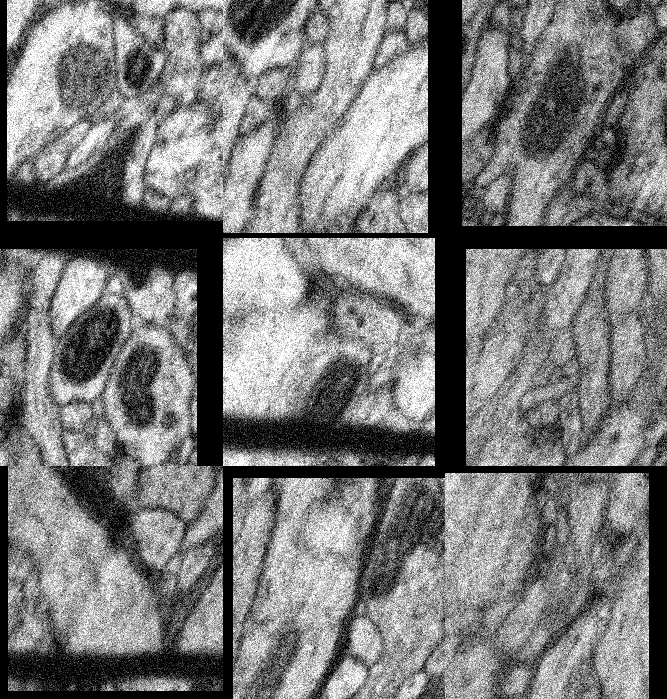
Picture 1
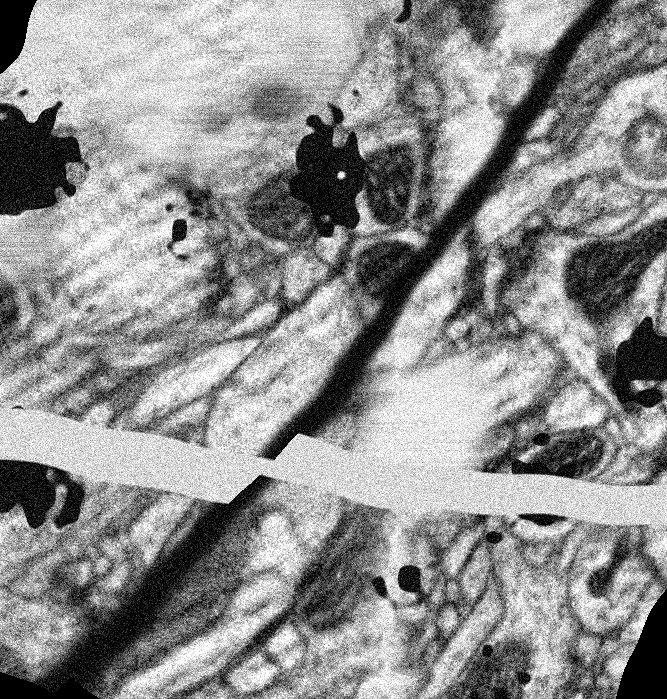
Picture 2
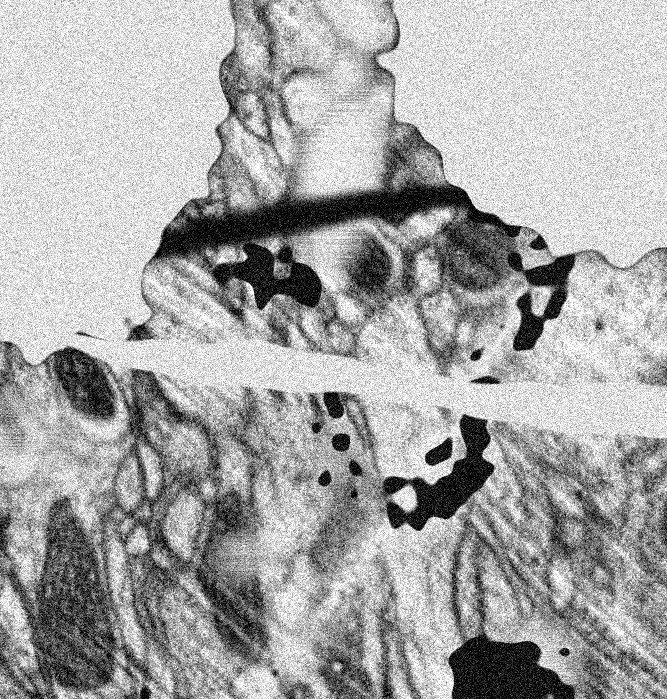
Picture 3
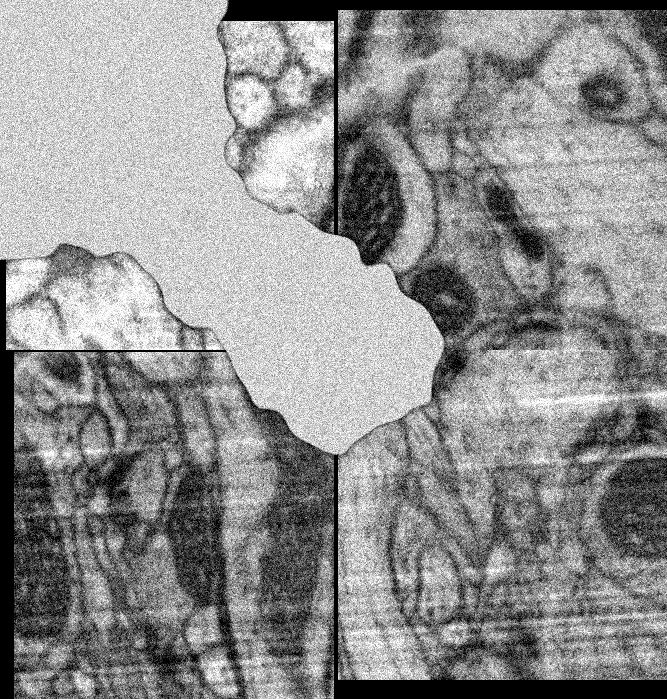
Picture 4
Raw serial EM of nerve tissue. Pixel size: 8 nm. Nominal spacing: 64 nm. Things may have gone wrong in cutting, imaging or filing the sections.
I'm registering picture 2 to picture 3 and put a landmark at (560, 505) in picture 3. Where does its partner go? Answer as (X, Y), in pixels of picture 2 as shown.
(118, 366)

